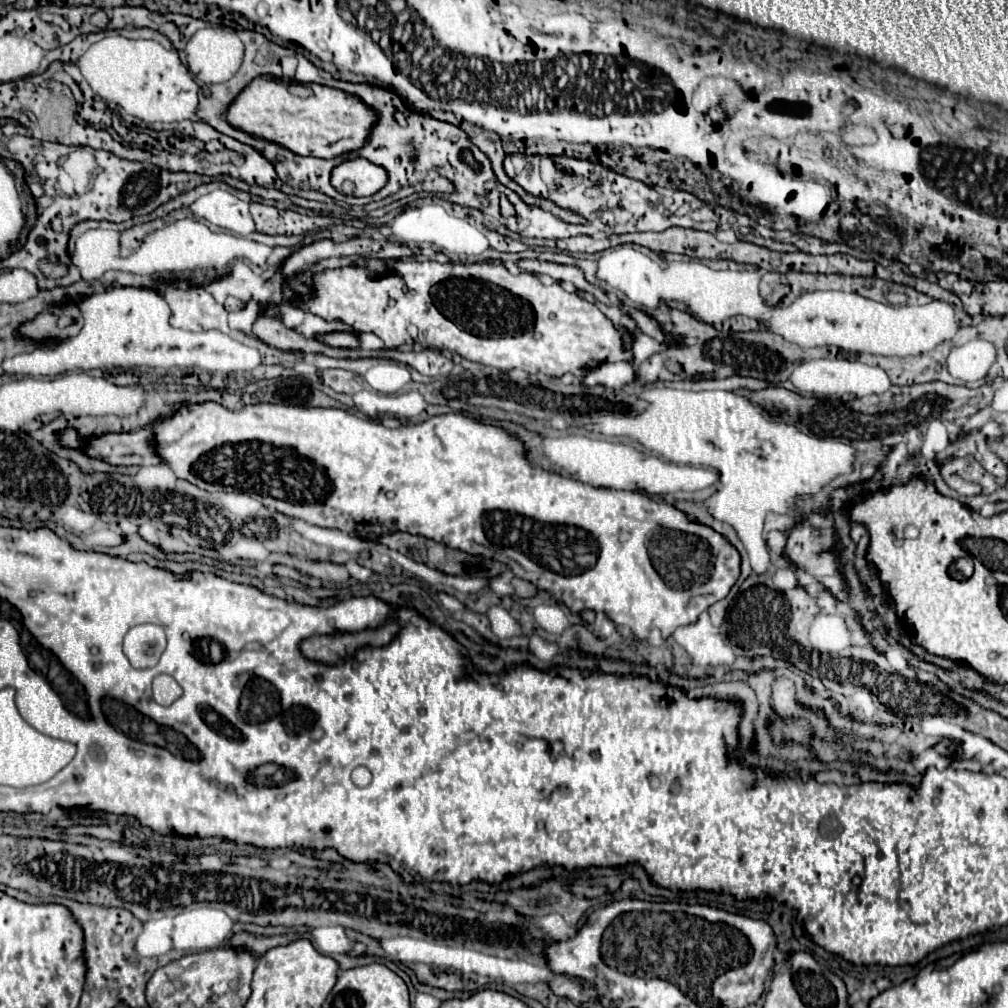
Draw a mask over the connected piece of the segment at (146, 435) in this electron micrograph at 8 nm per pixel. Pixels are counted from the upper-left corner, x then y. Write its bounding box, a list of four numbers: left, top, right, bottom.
[86,429,164,465]

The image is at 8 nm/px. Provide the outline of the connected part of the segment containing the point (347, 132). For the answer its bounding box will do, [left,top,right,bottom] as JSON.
[226,75,378,159]

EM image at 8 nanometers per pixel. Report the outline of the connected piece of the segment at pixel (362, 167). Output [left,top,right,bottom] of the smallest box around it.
[332,157,388,197]

